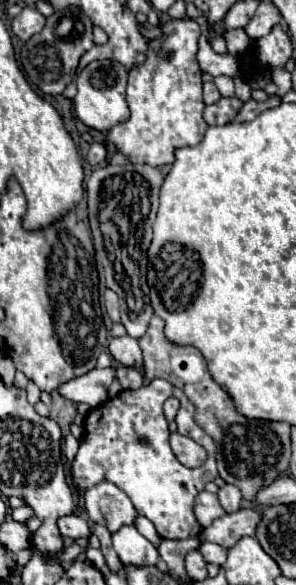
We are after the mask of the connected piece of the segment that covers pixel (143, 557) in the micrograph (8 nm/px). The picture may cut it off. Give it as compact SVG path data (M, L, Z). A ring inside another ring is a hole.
M122 526L116 534L112 534L112 540L124 566L130 564L142 568L158 564L158 550L134 526Z

